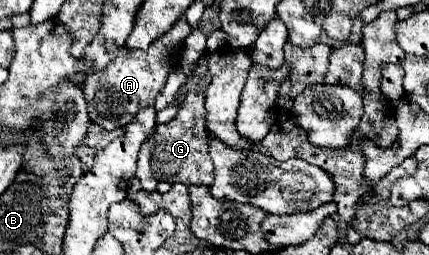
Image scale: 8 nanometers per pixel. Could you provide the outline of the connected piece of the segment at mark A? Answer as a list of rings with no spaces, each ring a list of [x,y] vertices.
[[[179,19],[169,33],[155,39],[147,51],[127,51],[125,47],[119,49],[119,55],[101,71],[93,71],[87,75],[83,83],[85,99],[89,117],[93,123],[101,125],[107,131],[113,131],[117,127],[125,127],[131,123],[131,119],[143,109],[155,103],[155,97],[165,85],[167,75],[171,69],[177,67],[177,53],[185,37],[191,33],[191,27],[185,19]]]

